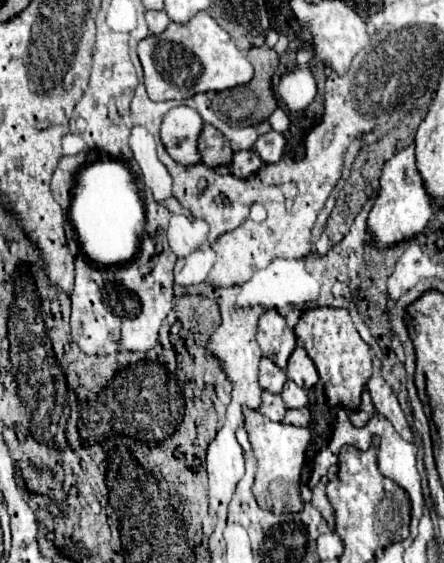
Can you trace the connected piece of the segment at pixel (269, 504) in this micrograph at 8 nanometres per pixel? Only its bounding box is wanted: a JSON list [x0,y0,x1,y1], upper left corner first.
[244,408,310,514]

